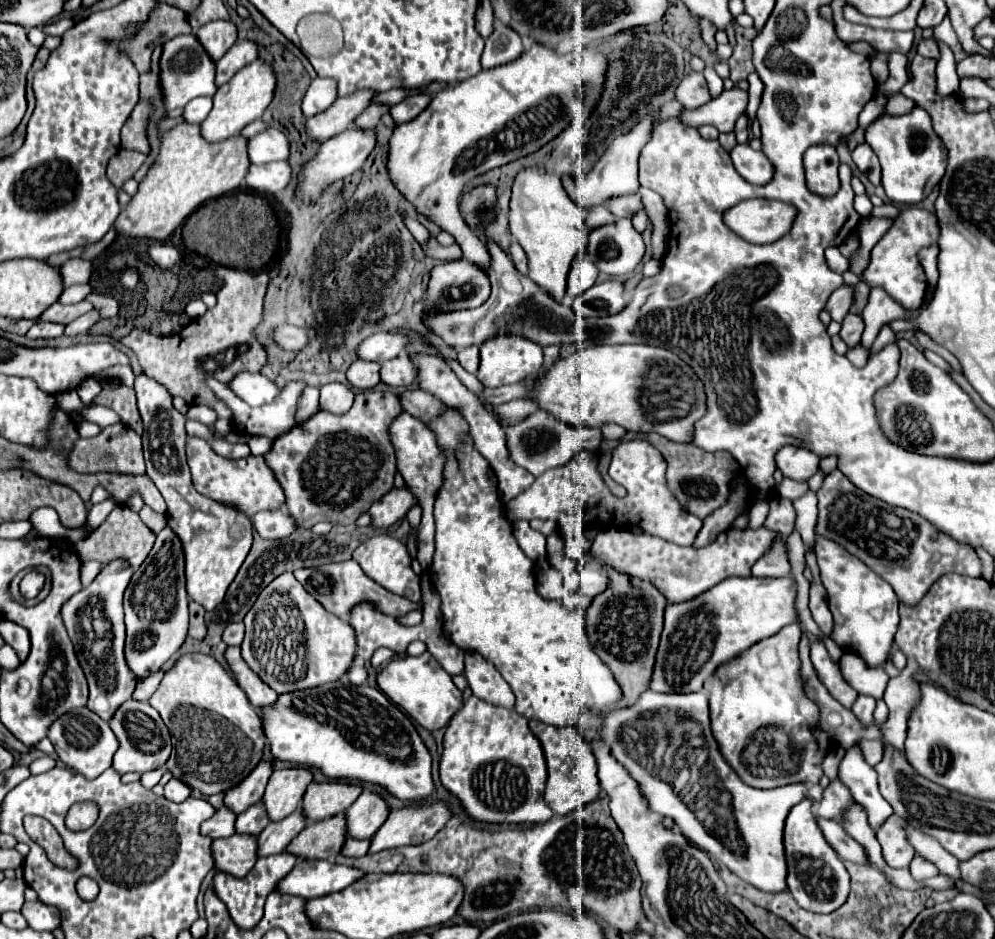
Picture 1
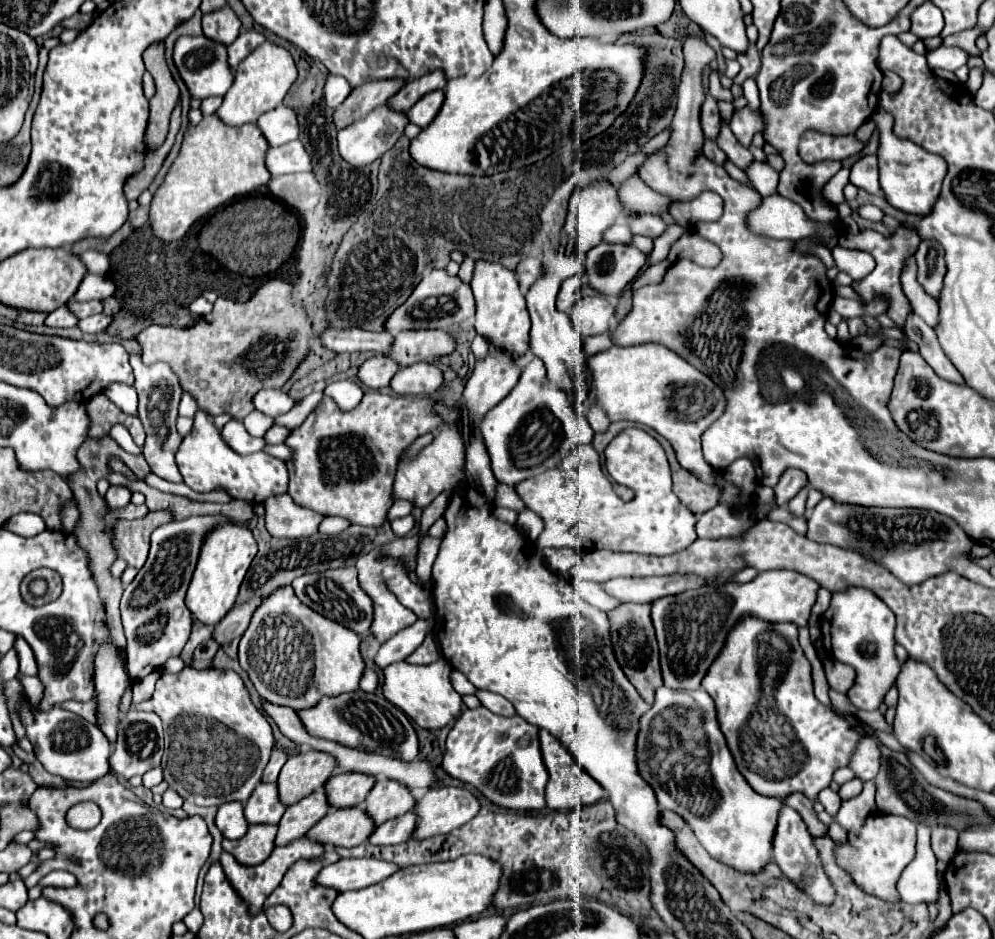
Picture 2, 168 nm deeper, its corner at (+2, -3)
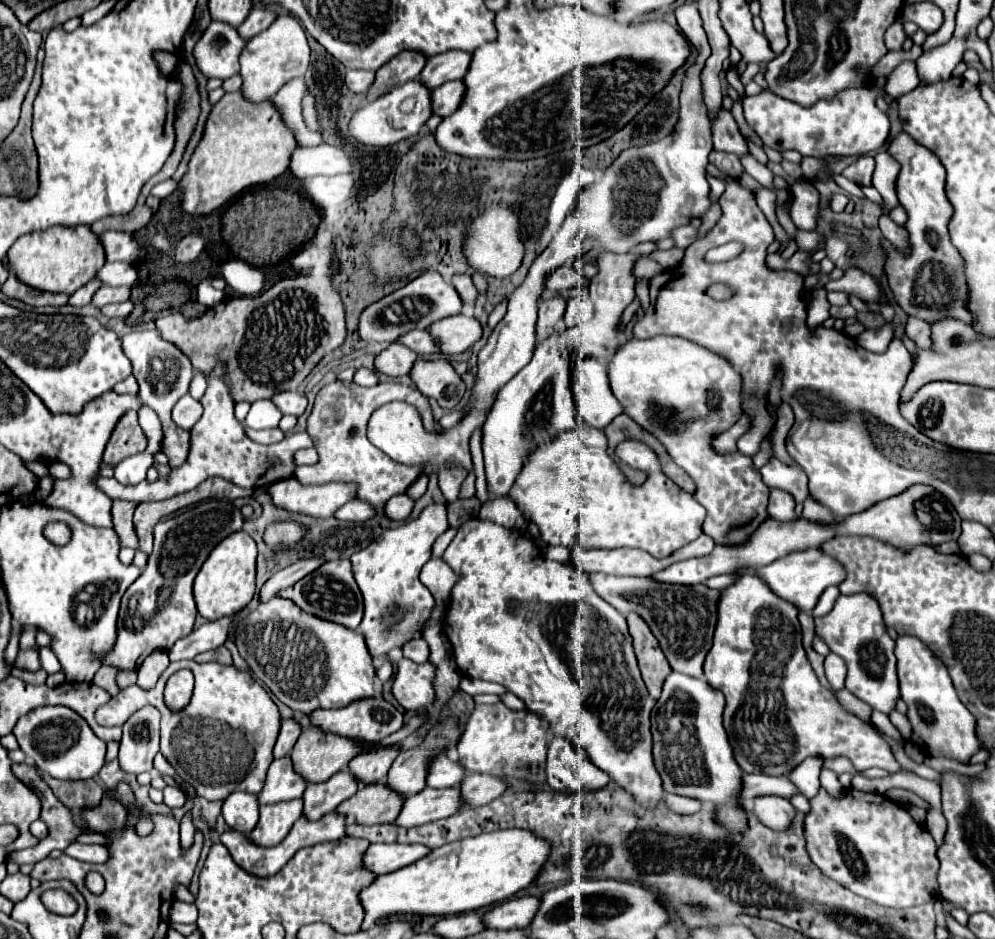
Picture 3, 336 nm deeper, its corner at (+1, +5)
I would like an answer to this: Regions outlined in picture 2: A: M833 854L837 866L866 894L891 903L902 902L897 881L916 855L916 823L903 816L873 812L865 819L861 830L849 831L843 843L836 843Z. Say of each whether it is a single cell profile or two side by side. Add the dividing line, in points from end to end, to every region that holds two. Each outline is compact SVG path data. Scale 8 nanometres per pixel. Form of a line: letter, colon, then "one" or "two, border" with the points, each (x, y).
A: one

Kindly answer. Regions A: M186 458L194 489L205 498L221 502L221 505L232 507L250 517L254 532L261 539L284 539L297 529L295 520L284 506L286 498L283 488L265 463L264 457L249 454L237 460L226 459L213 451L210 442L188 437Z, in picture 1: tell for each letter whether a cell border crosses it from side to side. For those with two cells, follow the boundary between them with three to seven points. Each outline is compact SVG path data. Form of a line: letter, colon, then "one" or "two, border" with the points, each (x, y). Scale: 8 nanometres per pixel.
A: two, border (283, 506), (271, 510), (258, 510), (251, 518)

